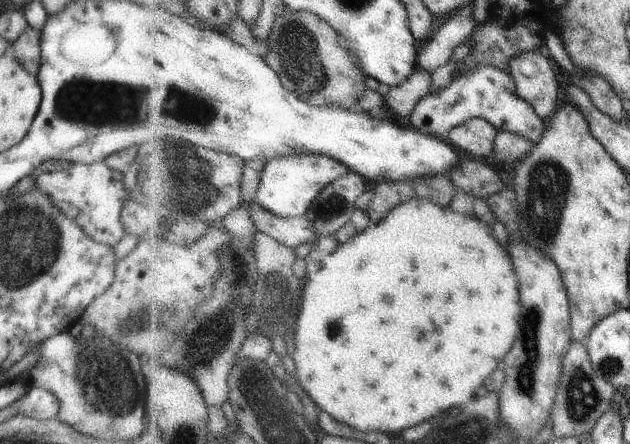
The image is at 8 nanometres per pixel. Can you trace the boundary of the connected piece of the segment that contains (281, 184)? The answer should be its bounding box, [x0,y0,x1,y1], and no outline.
[256,154,352,218]

